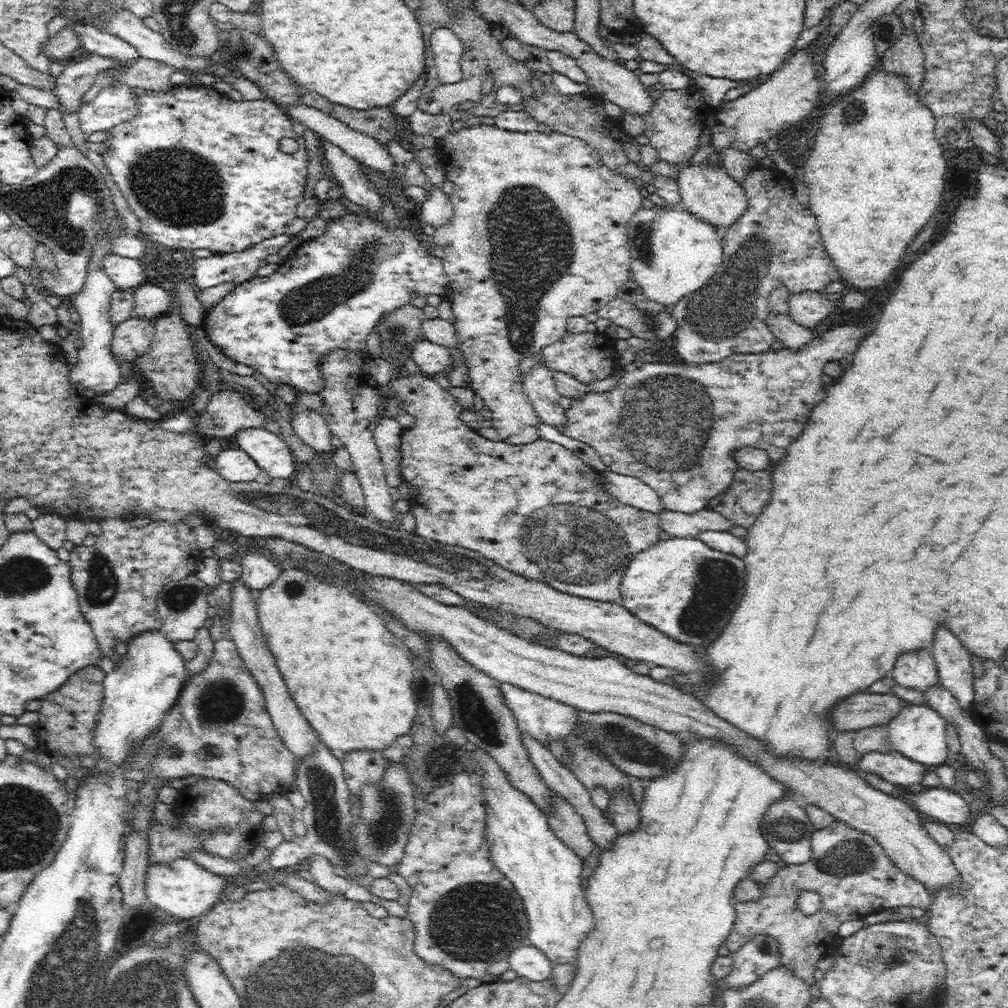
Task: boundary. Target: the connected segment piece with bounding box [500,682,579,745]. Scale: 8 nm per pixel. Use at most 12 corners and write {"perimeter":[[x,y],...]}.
{"perimeter":[[500,683],[521,732],[546,745],[574,730],[576,707]]}

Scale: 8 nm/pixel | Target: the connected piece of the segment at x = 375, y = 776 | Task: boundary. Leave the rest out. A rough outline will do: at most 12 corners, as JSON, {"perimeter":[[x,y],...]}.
{"perimeter":[[351,750],[343,777],[354,799],[378,784],[390,761],[382,751]]}

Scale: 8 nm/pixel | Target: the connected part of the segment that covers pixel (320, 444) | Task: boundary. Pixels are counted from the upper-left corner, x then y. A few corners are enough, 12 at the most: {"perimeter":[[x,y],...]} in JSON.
{"perimeter":[[291,410],[295,433],[316,453],[333,450],[319,411]]}

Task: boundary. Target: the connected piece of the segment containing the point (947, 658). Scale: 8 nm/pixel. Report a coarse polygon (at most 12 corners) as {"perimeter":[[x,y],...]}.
{"perimeter":[[938,628],[938,680],[966,710],[974,701],[971,653]]}

